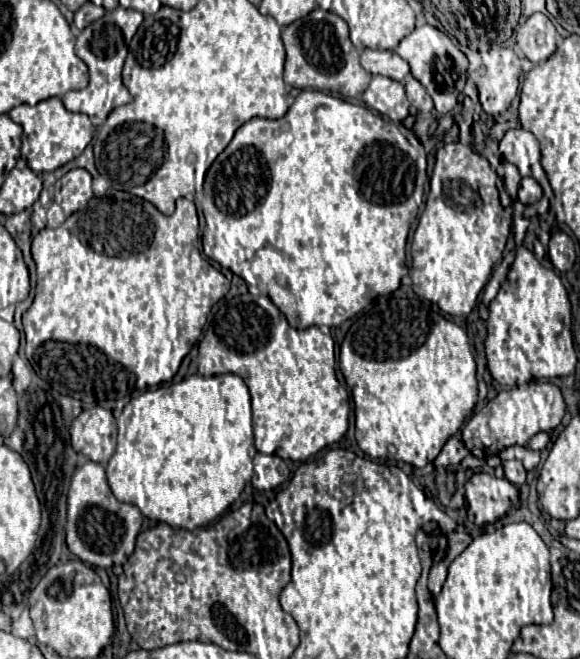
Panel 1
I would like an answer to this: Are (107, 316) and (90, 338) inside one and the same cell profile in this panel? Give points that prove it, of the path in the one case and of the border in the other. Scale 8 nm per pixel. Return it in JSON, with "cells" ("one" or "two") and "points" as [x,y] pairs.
{"cells":"one","points":[[98,328]]}

